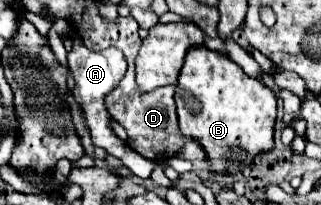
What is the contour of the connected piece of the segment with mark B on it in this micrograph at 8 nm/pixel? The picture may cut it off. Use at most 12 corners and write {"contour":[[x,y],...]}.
{"contour":[[193,45],[179,129],[213,171],[273,147],[277,101],[223,51]]}

